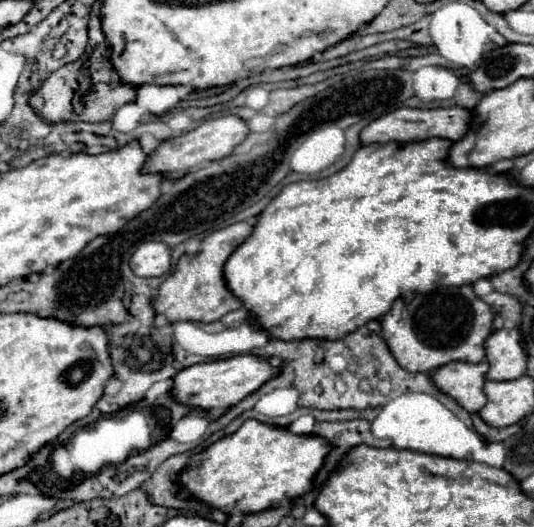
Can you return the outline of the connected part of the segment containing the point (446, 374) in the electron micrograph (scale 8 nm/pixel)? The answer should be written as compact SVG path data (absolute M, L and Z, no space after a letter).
M453 361L445 367L439 367L435 373L431 373L431 377L437 383L437 387L441 387L443 393L453 397L469 413L477 413L487 403L487 397L483 393L487 369L489 369L487 361L481 361L477 365Z

